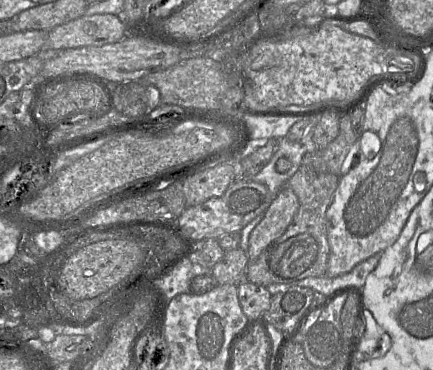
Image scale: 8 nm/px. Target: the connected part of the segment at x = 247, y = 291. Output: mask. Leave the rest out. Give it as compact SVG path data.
M244 280L238 285L238 297L248 324L263 322L263 314L268 310L271 303L271 294L267 287Z

